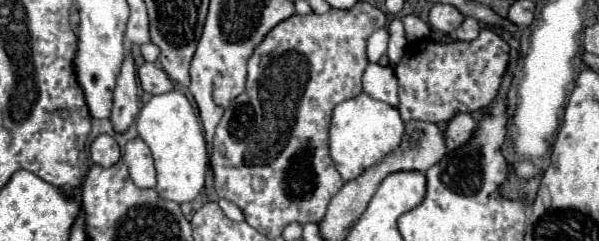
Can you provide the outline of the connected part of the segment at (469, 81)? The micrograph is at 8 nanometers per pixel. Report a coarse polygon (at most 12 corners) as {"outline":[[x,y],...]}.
{"outline":[[407,45],[395,67],[403,121],[447,123],[487,107],[509,45]]}

